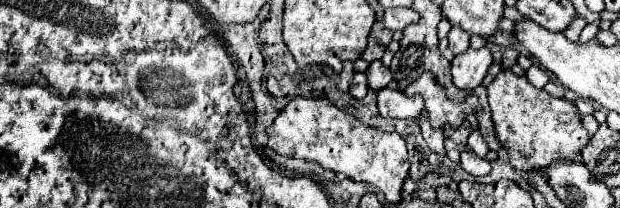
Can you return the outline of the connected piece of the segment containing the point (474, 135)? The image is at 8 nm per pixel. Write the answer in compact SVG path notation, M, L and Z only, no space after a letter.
M478 129L470 133L470 137L468 137L468 147L470 147L476 155L480 155L480 157L486 157L486 153L488 153L488 145L486 145L486 141L484 141L484 137L482 137L482 133L480 133Z

